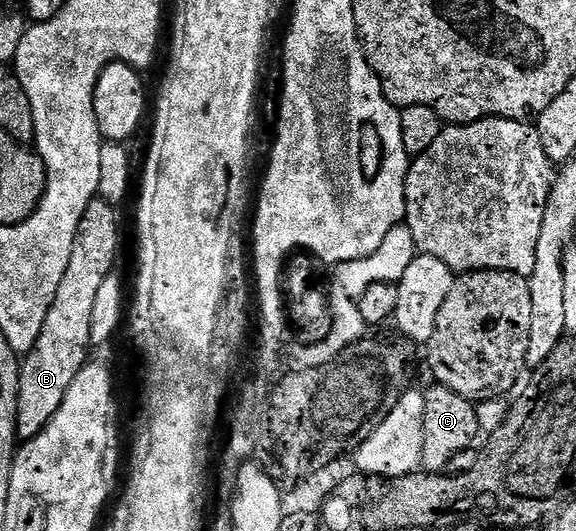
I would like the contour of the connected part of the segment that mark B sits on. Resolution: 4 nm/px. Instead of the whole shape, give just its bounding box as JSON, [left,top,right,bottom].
[17,199,120,442]

